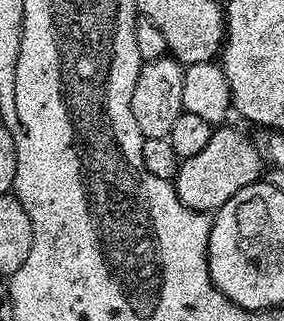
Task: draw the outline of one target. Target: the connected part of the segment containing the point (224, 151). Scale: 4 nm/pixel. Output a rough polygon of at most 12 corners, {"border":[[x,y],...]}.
{"border":[[214,130],[172,180],[187,209],[216,213],[266,170],[260,146]]}

